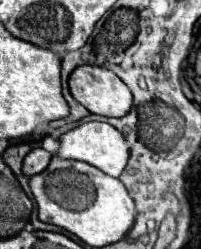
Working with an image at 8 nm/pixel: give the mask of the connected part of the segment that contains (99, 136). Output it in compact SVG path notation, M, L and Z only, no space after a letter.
M89 121L89 123L81 123L79 127L61 135L59 149L55 155L61 159L85 161L85 163L101 169L103 173L107 173L111 177L119 177L127 165L127 141L125 141L125 135L119 133L115 127L111 127L109 123Z

